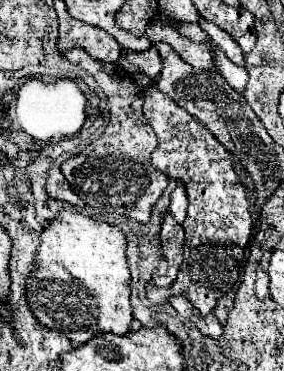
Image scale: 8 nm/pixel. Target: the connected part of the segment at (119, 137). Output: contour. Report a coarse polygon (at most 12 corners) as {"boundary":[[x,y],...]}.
{"boundary":[[61,54],[97,80],[111,120],[61,164],[85,204],[149,222],[167,188],[143,88],[119,64]]}

